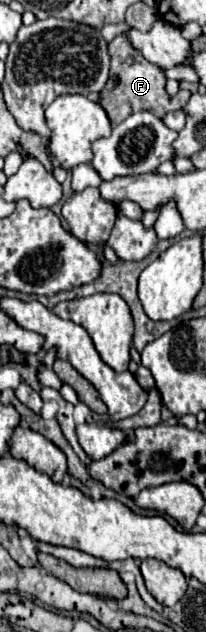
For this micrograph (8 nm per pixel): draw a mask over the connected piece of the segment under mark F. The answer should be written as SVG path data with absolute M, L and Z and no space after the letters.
M124 34L116 36L114 42L110 42L110 46L108 46L108 52L110 52L110 58L112 58L110 72L118 78L118 86L112 86L112 82L106 84L106 88L102 90L100 106L106 110L112 124L124 120L124 108L128 108L128 110L148 110L158 118L164 118L172 110L184 108L184 104L190 98L190 92L180 92L176 96L168 96L166 90L164 90L164 84L166 84L164 70L158 68L156 64L144 60L144 56L140 56L140 52L136 52L136 48L132 48L132 44L128 44L128 36L124 36Z

